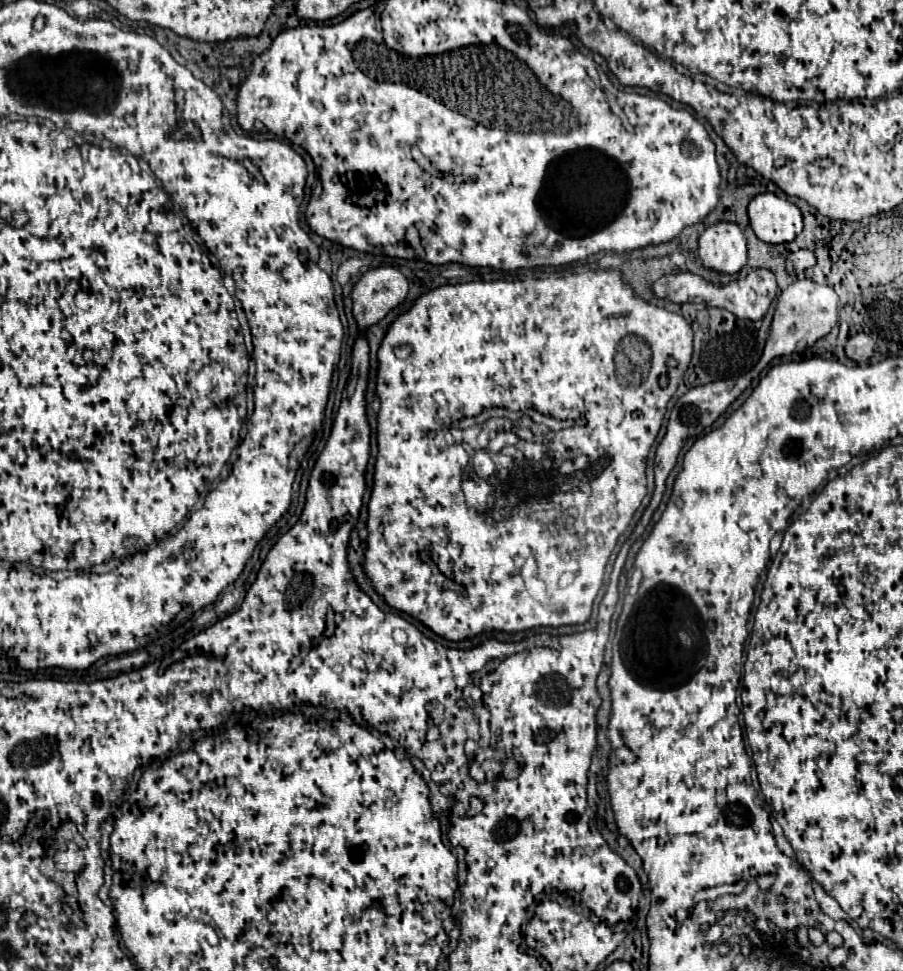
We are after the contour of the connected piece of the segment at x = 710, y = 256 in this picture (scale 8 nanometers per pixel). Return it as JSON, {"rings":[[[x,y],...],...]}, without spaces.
{"rings":[[[718,222],[702,232],[698,256],[710,270],[736,274],[746,266],[746,238],[738,224]]]}

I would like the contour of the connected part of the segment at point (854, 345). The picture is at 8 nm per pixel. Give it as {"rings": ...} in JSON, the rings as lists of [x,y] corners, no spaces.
{"rings":[[[856,334],[846,342],[846,356],[858,364],[868,362],[874,350],[877,350],[877,342],[868,334]]]}

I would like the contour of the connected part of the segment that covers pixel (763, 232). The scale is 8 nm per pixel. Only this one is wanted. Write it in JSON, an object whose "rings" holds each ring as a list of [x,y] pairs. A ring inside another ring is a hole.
{"rings":[[[758,194],[752,198],[748,216],[754,234],[768,244],[792,242],[802,232],[800,210],[776,194]]]}

